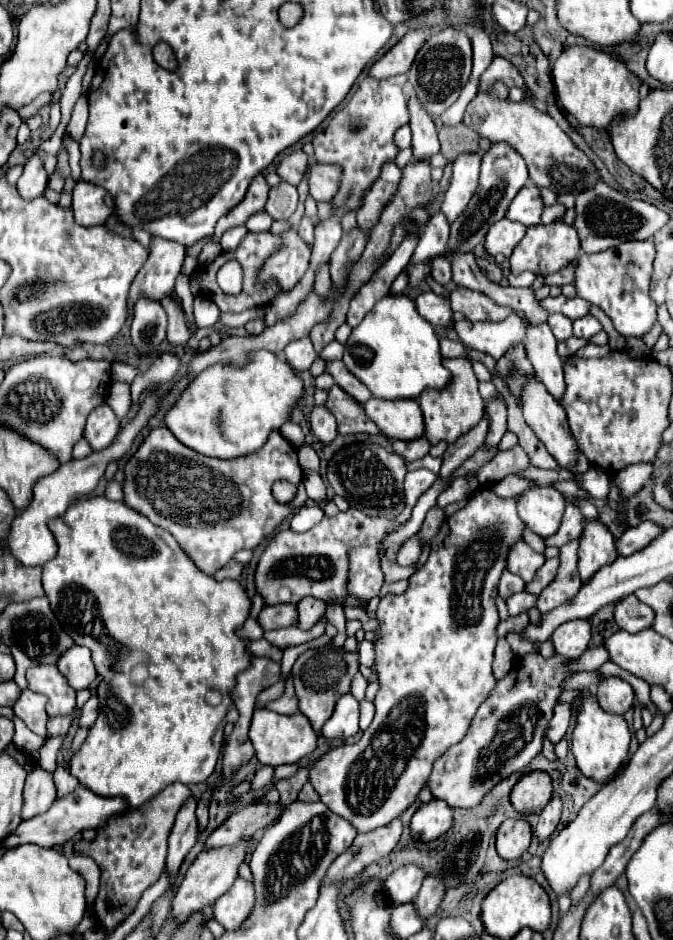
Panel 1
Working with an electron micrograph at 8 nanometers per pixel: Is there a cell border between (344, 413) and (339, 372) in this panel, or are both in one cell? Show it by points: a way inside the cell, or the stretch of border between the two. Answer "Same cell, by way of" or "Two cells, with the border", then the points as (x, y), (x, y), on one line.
Two cells, with the border (336, 383), (345, 392), (347, 392), (347, 394), (350, 394), (357, 402), (359, 402), (359, 404), (363, 405)

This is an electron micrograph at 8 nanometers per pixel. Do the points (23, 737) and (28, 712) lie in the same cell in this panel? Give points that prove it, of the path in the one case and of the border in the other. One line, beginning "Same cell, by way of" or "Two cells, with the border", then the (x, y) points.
Two cells, with the border (16, 717), (20, 718), (27, 725), (27, 728), (29, 730), (32, 730), (32, 733), (38, 734), (40, 738), (44, 739)

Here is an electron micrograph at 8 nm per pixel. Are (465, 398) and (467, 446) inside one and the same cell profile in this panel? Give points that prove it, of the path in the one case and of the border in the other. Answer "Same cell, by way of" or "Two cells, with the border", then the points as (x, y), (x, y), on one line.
Two cells, with the border (447, 445), (451, 445), (460, 437), (470, 433), (485, 416)

